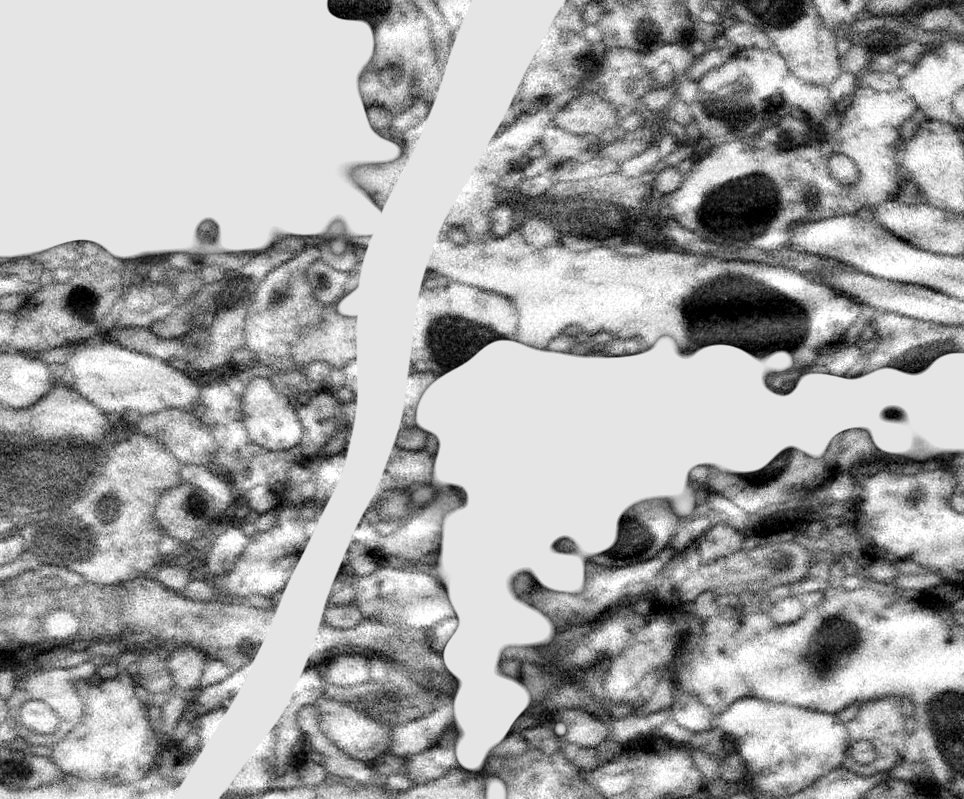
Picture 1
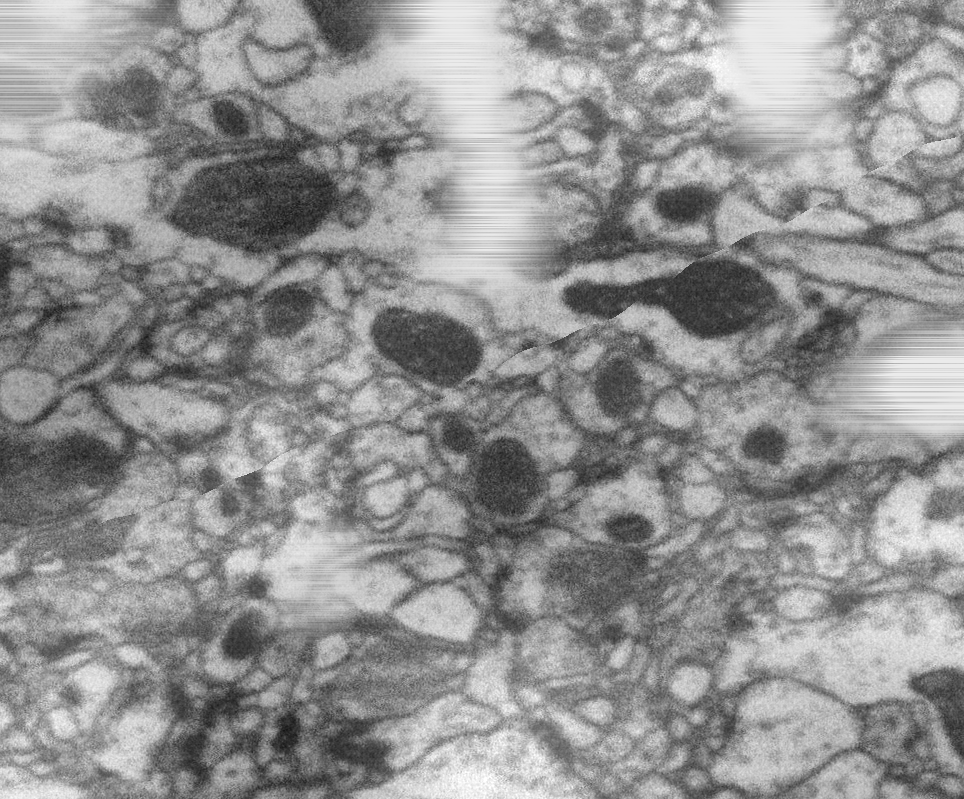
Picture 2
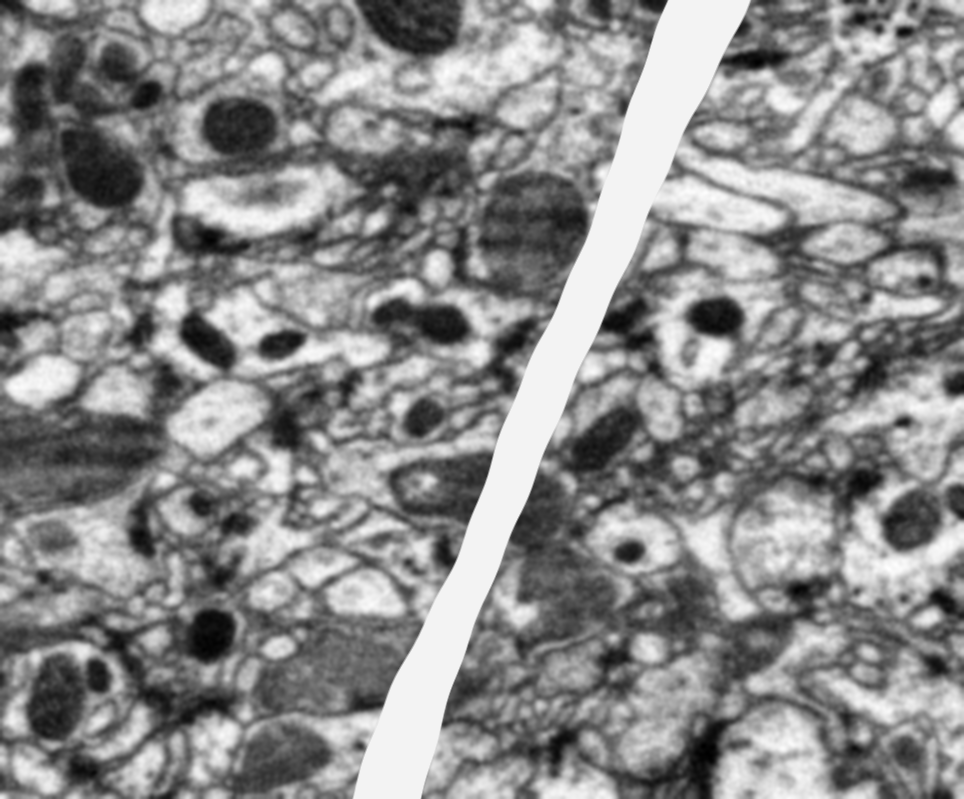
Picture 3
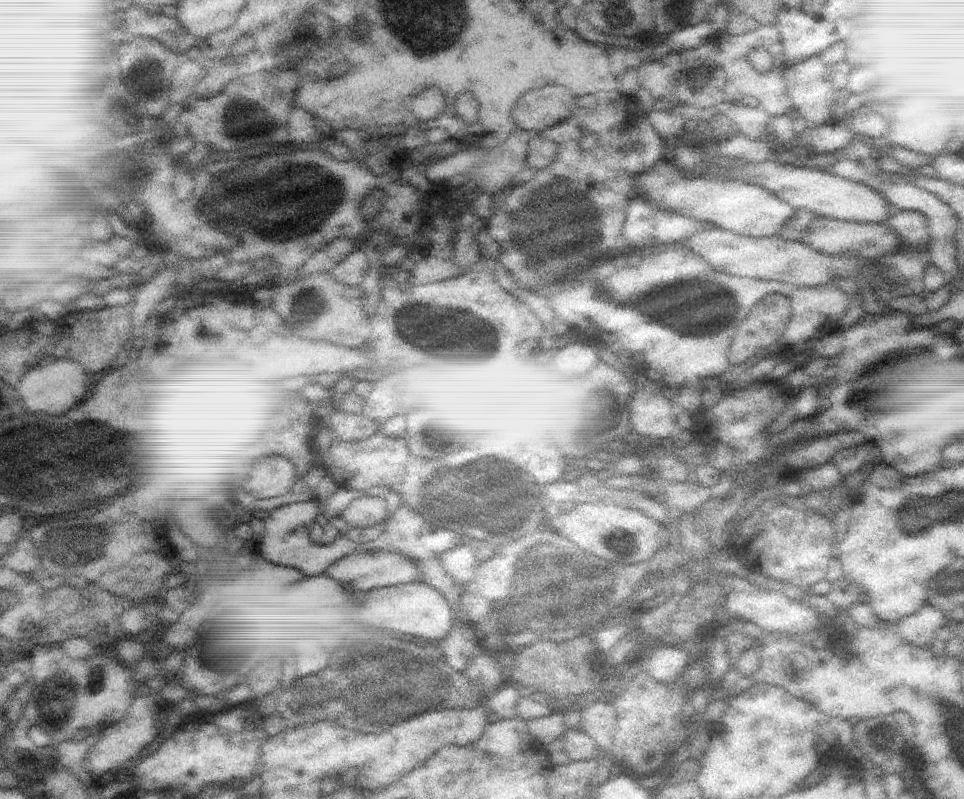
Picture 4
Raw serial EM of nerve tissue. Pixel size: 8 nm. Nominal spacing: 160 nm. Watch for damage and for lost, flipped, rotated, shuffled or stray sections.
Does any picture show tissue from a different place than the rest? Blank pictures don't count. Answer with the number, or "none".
none

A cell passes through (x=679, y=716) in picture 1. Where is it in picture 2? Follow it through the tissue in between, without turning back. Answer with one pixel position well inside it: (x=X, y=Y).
(x=689, y=682)

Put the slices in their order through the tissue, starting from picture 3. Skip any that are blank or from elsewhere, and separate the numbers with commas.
3, 4, 2, 1

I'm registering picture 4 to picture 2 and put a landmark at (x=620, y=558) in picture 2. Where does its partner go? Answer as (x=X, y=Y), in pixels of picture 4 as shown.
(x=603, y=566)

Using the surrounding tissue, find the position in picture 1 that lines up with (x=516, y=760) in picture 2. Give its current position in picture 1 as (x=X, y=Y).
(x=531, y=780)

